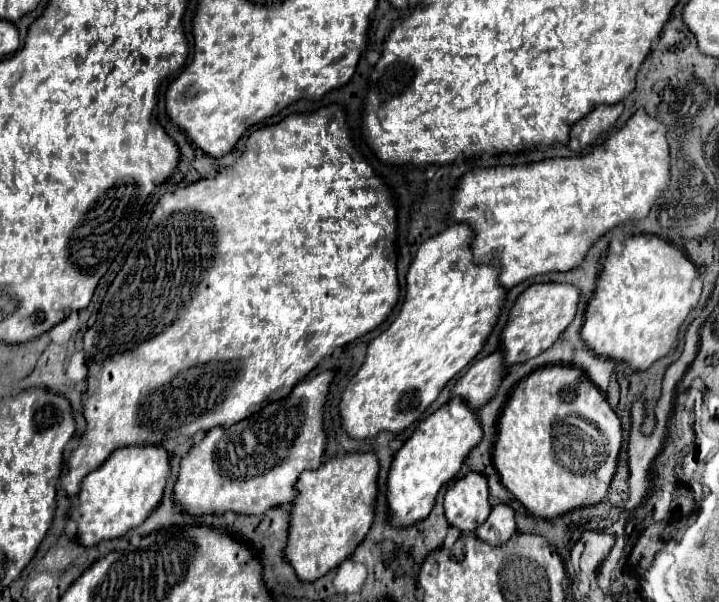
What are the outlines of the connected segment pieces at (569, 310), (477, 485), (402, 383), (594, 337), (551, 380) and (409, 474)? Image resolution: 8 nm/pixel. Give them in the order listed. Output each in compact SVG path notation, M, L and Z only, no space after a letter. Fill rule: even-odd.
M551 281L551 283L535 283L527 287L519 295L509 315L509 323L501 335L501 345L505 349L505 363L507 365L523 363L547 351L573 323L579 299L581 299L581 291L569 283Z
M469 473L445 493L445 517L461 535L473 535L491 513L489 485L481 473Z
M451 225L443 233L427 239L409 267L407 295L399 317L385 333L369 343L363 367L343 391L339 405L343 429L355 439L367 439L379 431L401 433L413 425L439 397L443 387L485 347L499 321L505 299L507 289L497 285L497 263L473 265L473 255L469 255L469 225Z
M635 235L625 241L621 253L617 255L609 253L603 259L603 269L599 273L593 299L587 305L581 337L595 355L605 359L619 359L629 363L633 369L647 371L655 361L663 359L677 343L679 327L689 317L689 313L697 307L699 297L701 297L699 271L683 251L675 249L661 237Z
M547 365L521 379L501 411L497 429L493 461L501 483L525 505L533 517L555 519L573 509L599 505L605 501L617 473L619 449L623 443L621 419L607 405L605 395L581 369L569 365Z
M453 397L439 411L419 423L415 433L395 453L389 479L387 499L393 525L413 525L427 517L435 505L435 497L443 485L447 485L461 469L469 453L481 443L483 429L477 421L477 413L461 397Z

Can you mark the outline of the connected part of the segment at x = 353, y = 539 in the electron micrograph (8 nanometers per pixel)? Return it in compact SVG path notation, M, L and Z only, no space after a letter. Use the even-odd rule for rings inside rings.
M375 451L367 453L347 453L327 459L315 471L303 471L297 481L297 499L293 501L291 509L291 527L289 527L289 545L285 555L289 555L289 563L293 565L297 577L301 581L315 581L341 565L345 559L351 557L355 547L365 539L369 533L373 519L375 519L375 503L377 503L377 479L379 479L379 457Z

